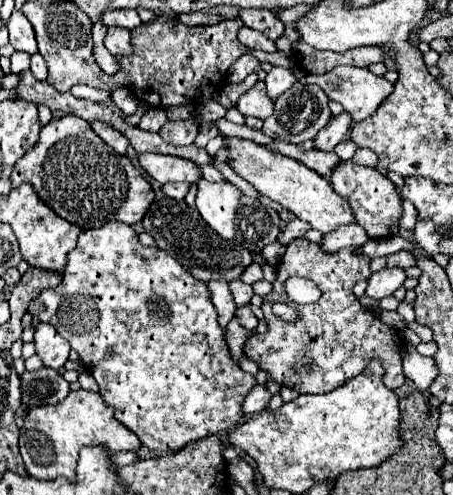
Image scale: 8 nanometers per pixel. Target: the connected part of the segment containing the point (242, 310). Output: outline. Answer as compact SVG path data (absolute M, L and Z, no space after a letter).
M245 305L245 307L237 307L237 317L239 317L239 323L241 323L241 327L243 329L247 329L247 331L251 331L251 333L255 333L255 329L257 329L257 323L259 323L259 319L251 313L251 309Z

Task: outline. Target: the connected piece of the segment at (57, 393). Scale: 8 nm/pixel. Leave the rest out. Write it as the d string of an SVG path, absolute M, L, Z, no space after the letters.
M41 367L37 371L25 371L21 375L21 391L23 401L29 407L37 405L55 405L63 397L69 395L69 383L49 367Z

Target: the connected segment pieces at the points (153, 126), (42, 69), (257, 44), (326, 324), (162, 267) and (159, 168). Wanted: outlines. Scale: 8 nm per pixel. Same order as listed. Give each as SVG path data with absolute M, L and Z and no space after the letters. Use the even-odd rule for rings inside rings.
M149 109L143 117L141 117L141 123L139 127L141 129L147 129L147 131L153 131L153 133L159 133L159 129L167 123L167 117L165 117L164 109Z
M39 53L31 55L31 71L37 79L47 79L47 65L45 65L45 59Z
M241 27L239 29L239 41L247 47L253 47L253 49L261 49L261 51L277 51L275 43L271 39L267 39L263 33L259 31L251 31L249 27Z
M295 239L277 267L277 279L273 291L265 295L263 313L269 323L267 333L251 337L243 353L257 363L261 371L267 373L269 381L283 387L295 389L297 393L329 393L339 385L347 383L351 377L361 373L369 359L379 357L385 367L383 383L389 389L397 389L405 383L405 373L401 369L401 345L403 337L397 329L379 321L371 311L363 309L353 293L353 285L371 275L369 257L357 257L355 247L347 247L335 255L327 255L319 245L311 245L305 239ZM289 275L299 275L311 279L321 289L321 299L311 305L299 305L295 311L299 319L295 323L283 321L271 309L273 303L287 303L283 283Z
M111 221L111 223L107 223L99 229L81 231L77 247L67 257L67 267L63 271L63 281L55 289L41 291L41 295L29 305L29 313L39 317L43 323L53 325L59 331L59 335L63 335L69 341L69 345L79 353L79 359L85 365L85 369L91 371L91 375L95 377L95 381L99 385L99 393L103 395L105 403L115 409L115 417L125 427L129 427L139 437L139 441L145 447L149 447L151 451L157 451L157 453L179 451L191 441L197 441L197 439L203 439L203 437L209 437L209 435L217 435L221 431L229 431L243 419L241 403L253 387L253 377L233 363L233 359L227 351L227 345L223 341L223 331L217 323L217 311L213 309L213 303L211 303L211 297L209 297L209 291L207 291L205 283L195 279L189 271L185 271L179 265L177 259L173 259L165 251L161 251L157 247L143 247L137 239L137 233L127 223Z
M143 153L143 155L139 155L139 165L161 185L171 183L171 181L197 183L203 177L201 169L195 163L191 163L189 159L183 159L183 157L175 157L175 155Z

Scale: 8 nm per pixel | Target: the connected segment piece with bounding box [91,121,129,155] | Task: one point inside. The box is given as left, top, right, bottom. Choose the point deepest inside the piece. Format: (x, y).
(114, 138)

